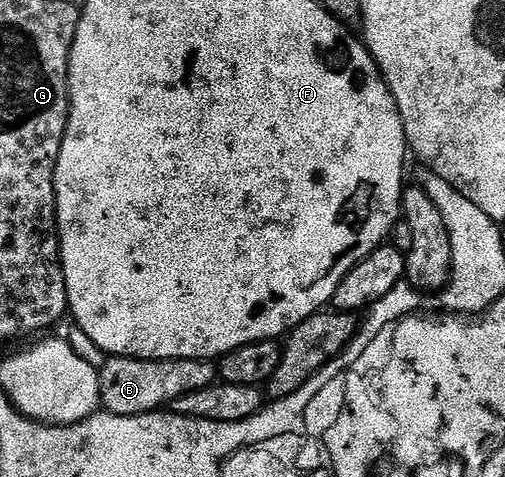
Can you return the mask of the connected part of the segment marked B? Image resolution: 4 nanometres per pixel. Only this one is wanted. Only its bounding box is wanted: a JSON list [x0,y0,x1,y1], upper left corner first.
[99,355,218,415]

